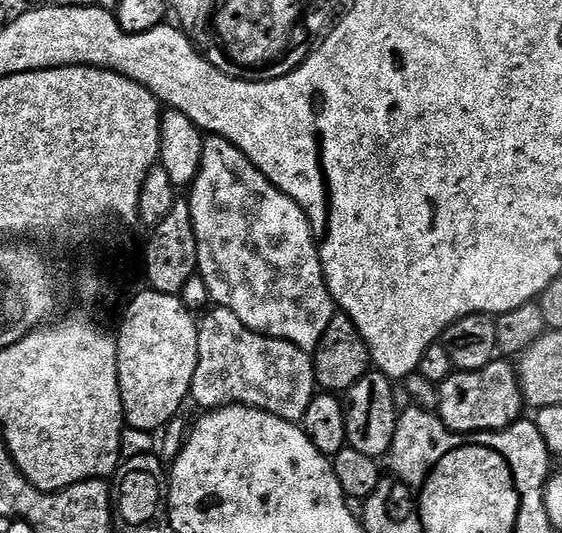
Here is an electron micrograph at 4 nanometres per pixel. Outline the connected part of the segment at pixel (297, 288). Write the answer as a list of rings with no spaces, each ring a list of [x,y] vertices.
[[[221,136],[205,139],[200,169],[186,199],[194,222],[198,275],[205,280],[211,303],[230,310],[251,332],[315,350],[332,318],[308,318],[308,310],[302,310],[302,244],[317,244],[308,215]]]

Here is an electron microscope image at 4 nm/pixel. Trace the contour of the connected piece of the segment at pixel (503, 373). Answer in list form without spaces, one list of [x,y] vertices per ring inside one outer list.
[[[495,358],[488,365],[482,366],[481,369],[473,372],[456,370],[452,374],[453,376],[446,377],[444,381],[439,381],[439,398],[436,408],[440,420],[452,432],[461,432],[463,434],[469,432],[500,432],[521,419],[523,412],[520,411],[525,411],[526,405],[524,395],[520,389],[520,377],[515,363],[504,358]]]

